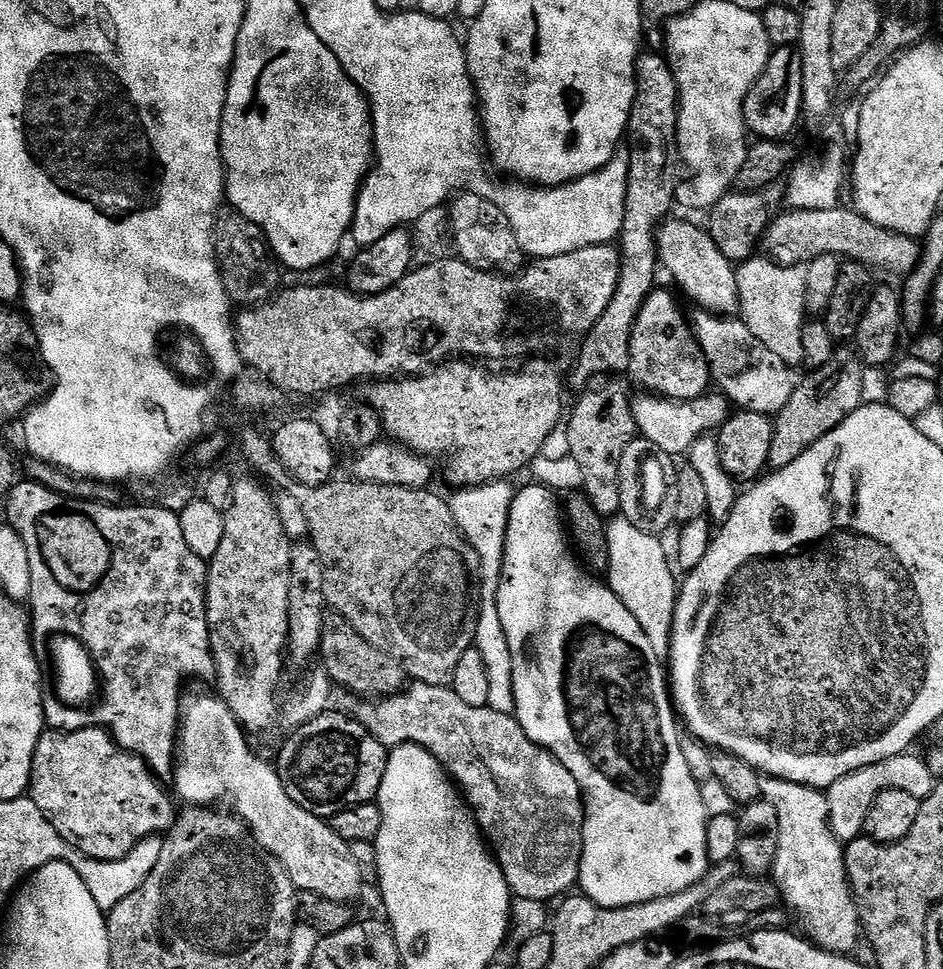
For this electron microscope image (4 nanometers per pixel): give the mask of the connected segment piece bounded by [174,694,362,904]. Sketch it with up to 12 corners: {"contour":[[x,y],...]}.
{"contour":[[219,695],[183,701],[183,803],[232,804],[300,892],[352,904],[351,844],[302,810]]}

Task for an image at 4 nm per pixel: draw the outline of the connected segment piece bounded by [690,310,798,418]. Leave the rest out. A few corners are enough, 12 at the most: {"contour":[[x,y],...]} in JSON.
{"contour":[[743,320],[690,323],[715,387],[737,409],[776,417],[798,380]]}

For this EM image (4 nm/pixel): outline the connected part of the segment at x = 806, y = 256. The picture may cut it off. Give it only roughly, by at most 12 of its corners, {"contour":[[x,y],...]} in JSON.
{"contour":[[851,207],[784,210],[762,248],[778,264],[819,256],[907,277],[919,239]]}

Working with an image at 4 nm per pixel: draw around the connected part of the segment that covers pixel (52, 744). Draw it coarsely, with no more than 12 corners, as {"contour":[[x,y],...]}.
{"contour":[[48,730],[30,798],[82,854],[121,860],[176,823],[141,756]]}

